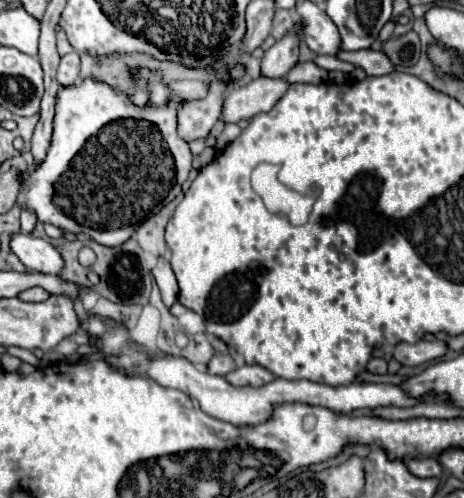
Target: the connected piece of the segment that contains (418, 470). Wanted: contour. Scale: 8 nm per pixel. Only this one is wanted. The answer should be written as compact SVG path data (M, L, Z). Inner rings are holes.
M409 458L405 464L413 476L419 476L419 478L439 478L441 476L441 464L435 458L425 458L425 460Z

